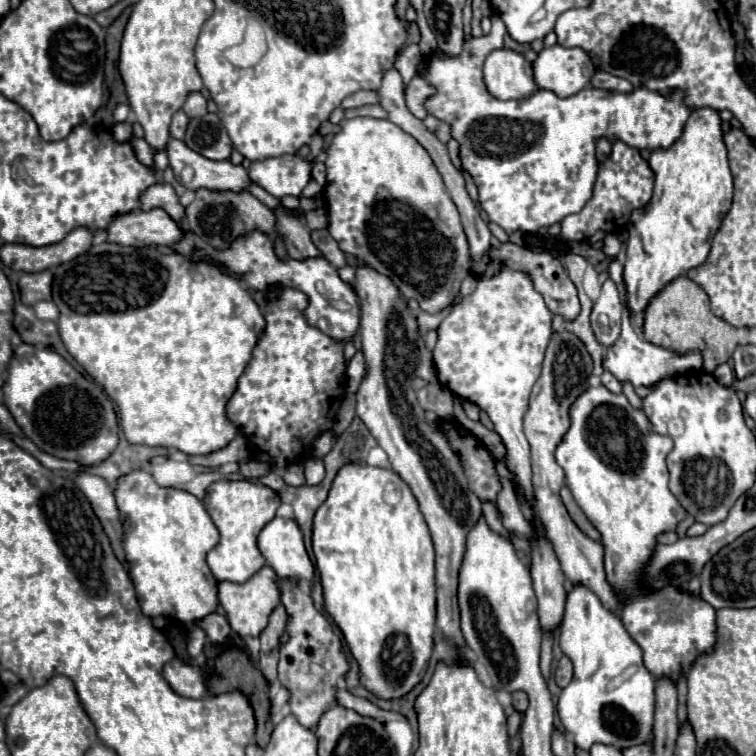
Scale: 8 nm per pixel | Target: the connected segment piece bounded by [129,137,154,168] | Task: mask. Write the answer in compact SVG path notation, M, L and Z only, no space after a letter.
M133 137L130 141L137 159L145 166L154 168L153 151L144 138Z

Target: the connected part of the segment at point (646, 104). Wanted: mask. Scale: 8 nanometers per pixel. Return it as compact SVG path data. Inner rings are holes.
M496 13L490 17L490 21L492 31L482 37L466 39L460 55L428 57L428 73L424 75L424 79L436 89L436 93L424 101L424 107L428 115L434 115L450 125L452 137L460 143L462 165L472 175L474 185L478 187L478 201L482 209L486 211L488 219L500 225L506 233L536 233L540 227L550 227L554 223L560 223L566 215L578 213L588 203L596 181L596 139L608 137L610 141L620 139L636 149L656 149L670 147L682 135L684 123L692 109L684 107L680 91L664 97L656 91L648 91L646 87L638 87L632 95L586 87L572 97L560 99L552 91L538 89L526 99L496 99L488 93L482 81L482 63L490 51L502 47L506 27Z

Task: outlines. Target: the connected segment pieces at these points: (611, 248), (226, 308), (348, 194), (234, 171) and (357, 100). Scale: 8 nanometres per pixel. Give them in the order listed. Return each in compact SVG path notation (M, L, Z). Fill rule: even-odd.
M606 235L606 241L604 241L604 253L606 256L616 257L623 249L623 244L616 239L616 235Z
M102 243L94 245L88 253L76 257L70 263L58 265L54 269L54 285L52 285L52 299L60 309L58 319L58 331L64 341L66 351L78 361L78 365L84 367L84 371L106 389L110 399L118 405L120 411L120 425L130 443L138 445L150 445L150 447L166 447L164 449L178 449L186 455L208 455L218 449L224 449L238 433L240 429L226 417L226 403L236 391L238 377L244 373L246 363L252 357L252 349L256 347L258 339L264 333L266 321L260 313L258 305L254 303L250 291L234 277L224 275L218 267L212 267L208 263L190 263L182 255L170 253L162 255L156 247L122 247L116 243Z
M354 117L342 119L338 127L340 133L332 137L326 157L328 185L324 195L328 201L330 235L344 253L352 253L368 267L388 275L398 285L400 293L408 299L414 297L426 313L442 311L460 291L462 279L470 275L470 251L456 205L428 151L388 119Z
M170 139L166 153L176 179L186 189L196 191L204 187L212 191L242 191L250 185L250 177L242 165L206 159L186 147L180 139Z
M356 91L342 101L342 107L350 109L350 107L362 107L362 105L370 105L370 103L378 103L378 97L374 91Z

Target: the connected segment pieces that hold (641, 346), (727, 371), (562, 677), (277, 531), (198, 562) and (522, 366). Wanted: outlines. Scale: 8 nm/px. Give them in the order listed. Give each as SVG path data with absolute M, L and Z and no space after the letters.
M618 259L610 265L608 275L618 287L618 293L620 293L620 299L622 299L622 305L624 305L624 313L622 313L622 333L620 333L618 341L608 349L608 355L604 359L604 369L610 371L612 375L616 375L618 381L630 381L634 387L640 387L640 385L650 387L658 379L702 369L702 353L700 351L688 351L688 353L680 355L680 353L674 353L670 349L664 349L664 347L658 347L658 345L652 345L652 343L644 341L642 335L636 333L636 329L632 325L632 319L630 319L632 313L626 307L626 287L624 287L624 279L622 279L622 263Z
M722 363L720 367L716 367L714 377L716 377L720 383L724 383L726 387L730 387L732 381L734 381L734 371L732 371L732 367L730 367L728 363Z
M564 655L560 661L558 661L558 669L556 669L556 683L558 687L566 687L572 679L572 661Z
M274 517L258 535L258 549L280 579L312 581L314 565L306 553L302 533L292 519Z
M146 469L118 477L114 499L120 519L124 519L122 547L128 573L134 581L144 615L168 615L190 627L192 619L216 611L218 581L206 563L206 553L218 543L220 535L204 503L188 491L160 487Z
M504 271L492 279L480 279L478 287L472 295L464 297L448 317L442 319L438 327L438 343L434 347L436 355L436 371L438 379L456 395L466 401L476 403L480 409L488 413L494 423L494 431L502 437L508 449L508 467L516 475L516 483L524 489L524 495L530 505L532 503L532 471L530 471L530 447L526 435L522 431L522 417L528 409L528 395L532 385L540 377L544 351L548 347L552 335L552 313L548 311L540 293L534 291L530 279L520 271Z

